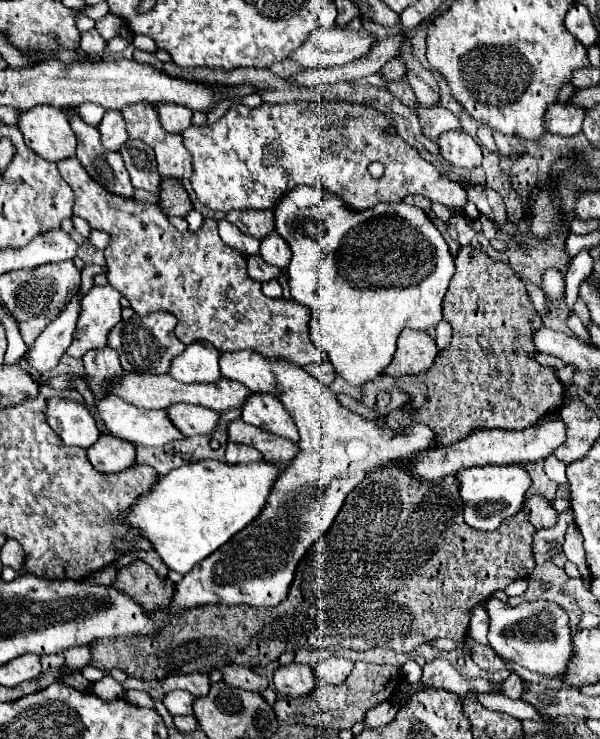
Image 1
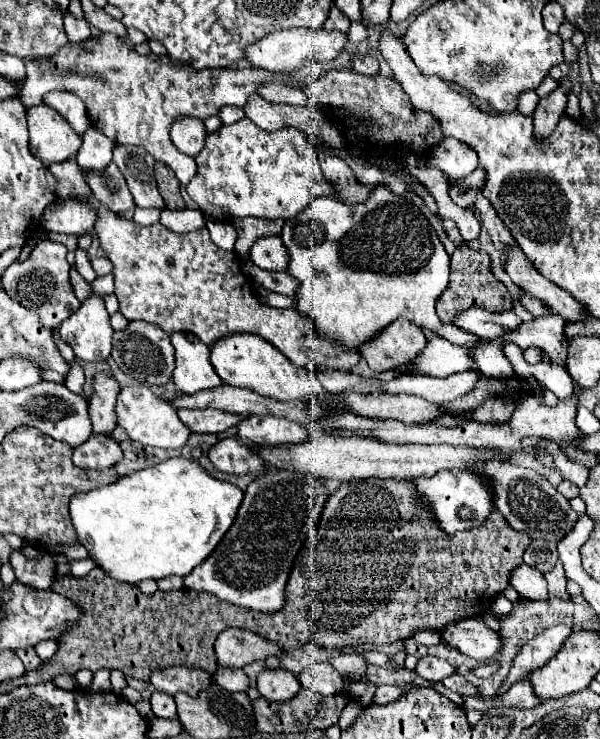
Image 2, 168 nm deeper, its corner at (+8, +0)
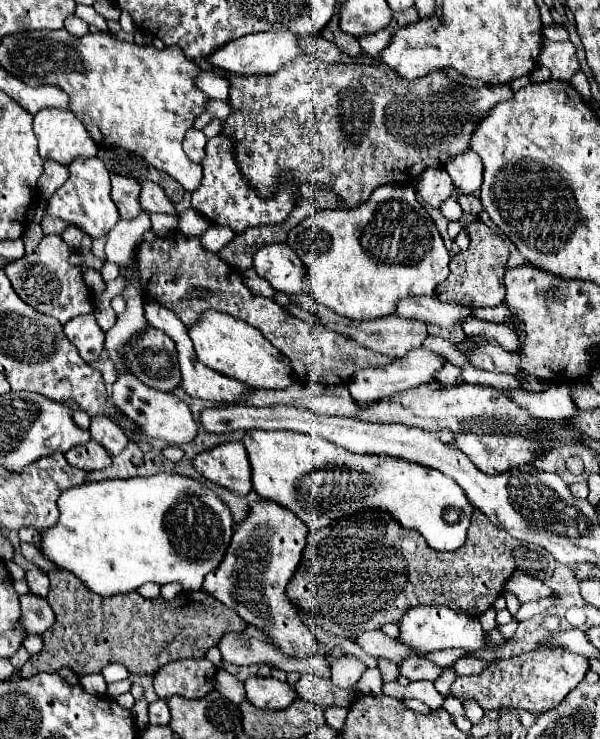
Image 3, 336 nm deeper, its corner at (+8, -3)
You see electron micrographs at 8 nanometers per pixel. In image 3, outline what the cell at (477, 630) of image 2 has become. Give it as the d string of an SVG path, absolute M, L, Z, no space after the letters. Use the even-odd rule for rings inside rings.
M412 607L404 619L400 619L400 641L414 647L420 653L430 653L438 649L464 649L476 653L486 647L486 637L480 621L476 617L450 611L446 607Z

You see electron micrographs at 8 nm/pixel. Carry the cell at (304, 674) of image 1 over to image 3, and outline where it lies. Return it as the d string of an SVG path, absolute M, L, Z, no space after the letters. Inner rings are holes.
M250 677L244 681L248 701L258 709L286 709L296 697L296 689L274 677Z

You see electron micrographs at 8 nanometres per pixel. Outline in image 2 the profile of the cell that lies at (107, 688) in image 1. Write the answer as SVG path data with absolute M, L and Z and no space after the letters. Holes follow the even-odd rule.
M98 670L94 674L94 682L92 682L92 690L94 692L108 692L110 690L110 670Z

